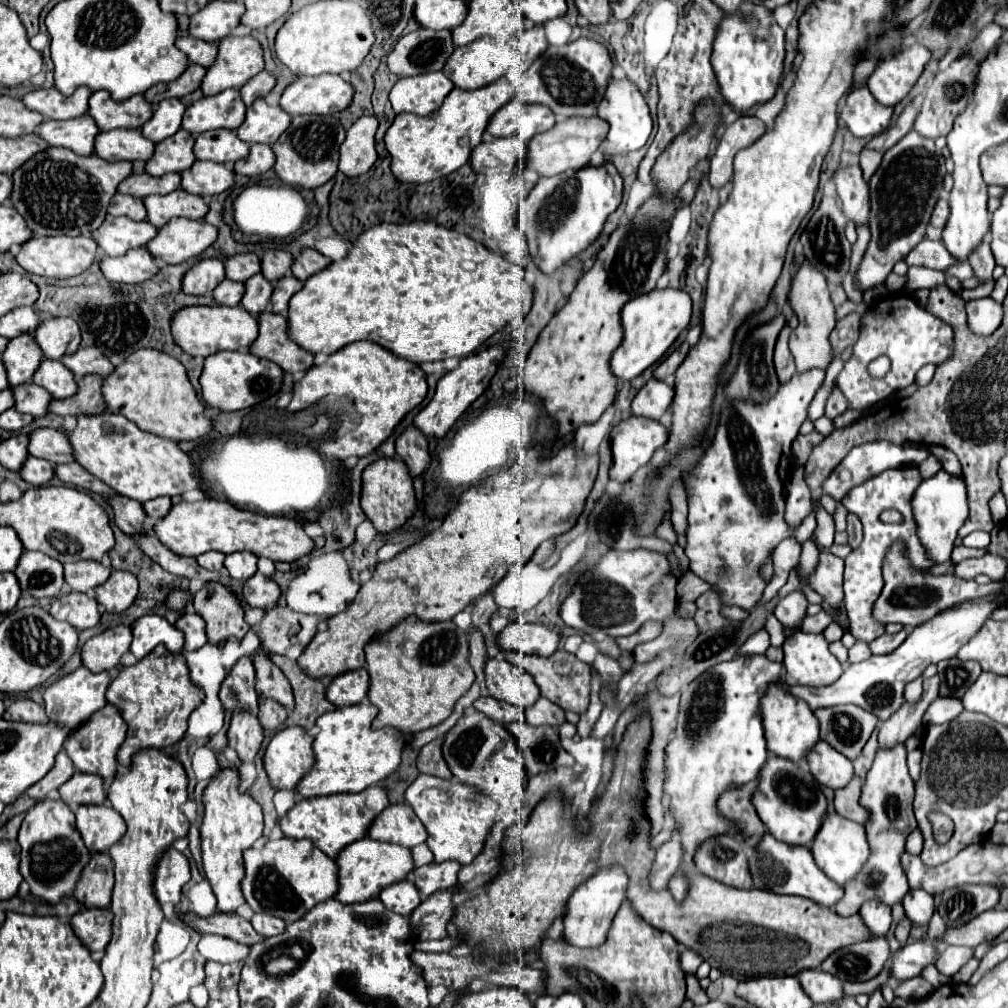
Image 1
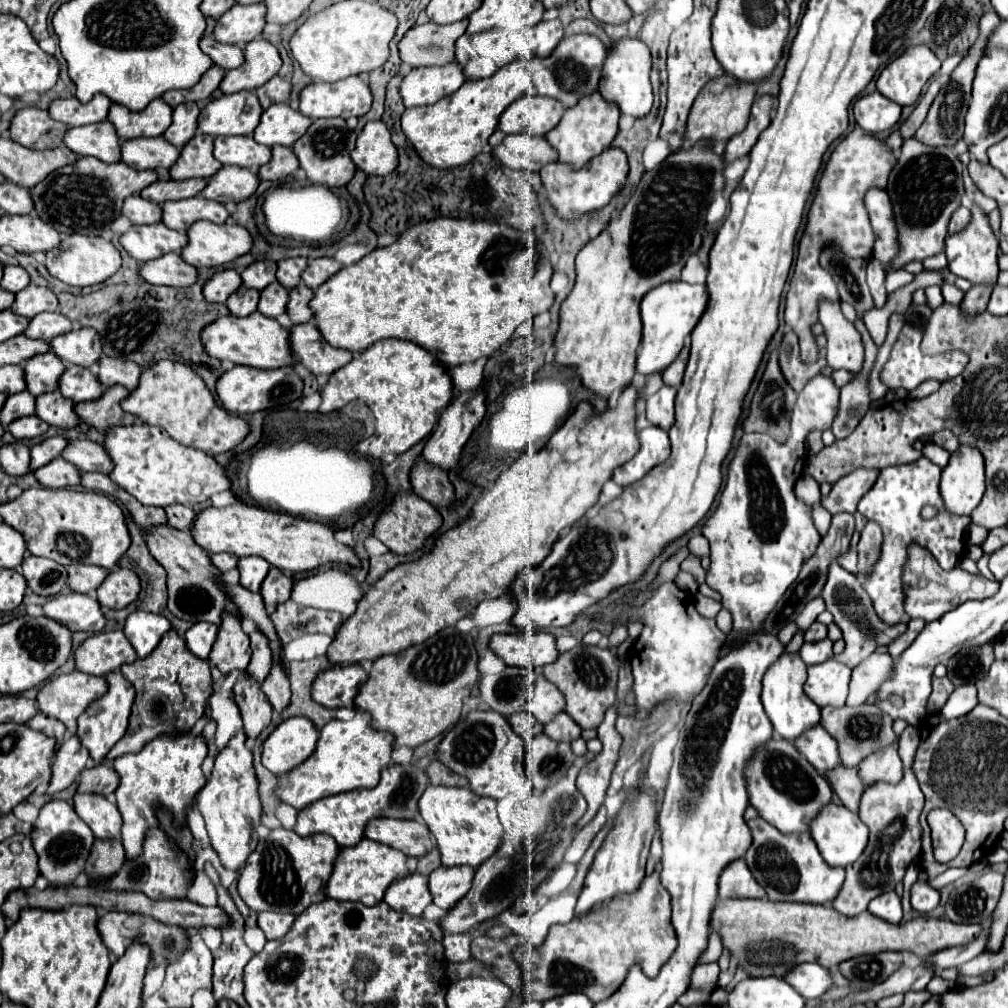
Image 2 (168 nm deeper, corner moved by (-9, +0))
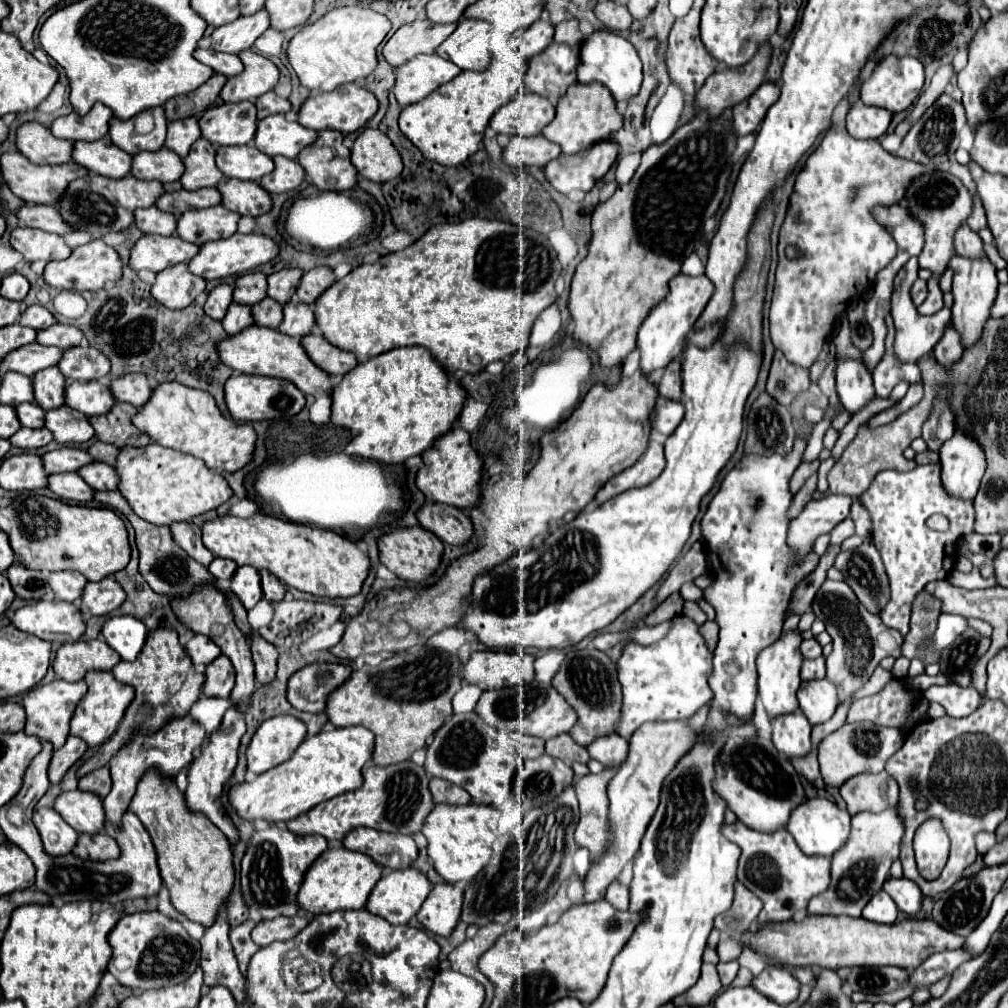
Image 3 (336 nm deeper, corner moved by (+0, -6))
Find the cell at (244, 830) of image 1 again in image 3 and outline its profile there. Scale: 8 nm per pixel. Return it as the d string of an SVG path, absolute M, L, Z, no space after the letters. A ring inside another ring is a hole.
M229 708L221 726L219 726L219 730L215 734L211 734L207 748L189 766L189 776L187 776L189 786L187 786L187 792L185 792L187 808L191 812L205 814L227 836L231 846L235 846L239 842L239 830L235 828L231 816L225 812L225 808L221 804L221 796L223 796L225 784L229 782L229 778L233 776L233 770L237 766L237 750L239 750L239 742L241 742L243 734L245 734L245 716L239 710Z

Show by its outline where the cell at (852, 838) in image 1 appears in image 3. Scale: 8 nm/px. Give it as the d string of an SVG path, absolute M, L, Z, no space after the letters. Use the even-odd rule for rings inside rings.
M811 798L803 802L799 808L793 810L787 830L793 834L797 846L807 854L807 856L827 856L831 858L835 850L841 850L847 844L849 838L849 812L839 810L835 802L827 798Z

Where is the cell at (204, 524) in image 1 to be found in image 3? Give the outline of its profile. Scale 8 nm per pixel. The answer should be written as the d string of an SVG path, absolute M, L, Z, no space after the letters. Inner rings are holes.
M261 512L249 518L235 518L229 514L217 516L215 520L205 522L201 530L203 544L215 556L231 558L239 566L247 564L257 570L265 568L271 574L275 574L285 586L297 588L301 592L329 598L347 598L359 594L361 584L367 578L367 554L361 552L351 540L331 530L295 524Z

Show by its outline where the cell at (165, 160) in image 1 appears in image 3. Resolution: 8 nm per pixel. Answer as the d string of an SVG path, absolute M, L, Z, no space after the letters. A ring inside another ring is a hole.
M199 138L191 146L187 158L183 158L183 164L185 172L179 178L179 182L185 190L217 186L219 180L223 178L221 170L215 166L215 150L205 138Z

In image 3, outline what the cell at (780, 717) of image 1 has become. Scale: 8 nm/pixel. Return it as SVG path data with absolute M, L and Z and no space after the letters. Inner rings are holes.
M793 630L793 632L781 634L781 638L775 644L771 644L767 650L763 650L763 654L759 654L759 658L757 658L759 698L761 698L769 718L793 714L799 710L797 696L795 696L799 690L799 684L801 684L801 678L799 678L799 670L801 670L799 644L801 644L801 636L797 630Z

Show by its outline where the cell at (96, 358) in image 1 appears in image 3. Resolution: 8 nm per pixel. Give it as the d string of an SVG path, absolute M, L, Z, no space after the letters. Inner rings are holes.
M123 374L115 380L111 380L109 390L115 400L129 402L137 408L143 406L151 396L151 386L149 386L149 380L145 374Z

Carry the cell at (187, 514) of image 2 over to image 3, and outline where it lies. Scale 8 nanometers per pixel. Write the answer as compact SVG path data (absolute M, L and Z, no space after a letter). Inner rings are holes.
M175 522L175 526L169 526L173 540L199 564L207 566L215 556L203 546L201 542L201 528L193 522Z

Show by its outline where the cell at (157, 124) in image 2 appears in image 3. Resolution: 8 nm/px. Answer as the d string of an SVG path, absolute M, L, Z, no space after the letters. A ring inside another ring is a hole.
M163 108L151 110L155 116L155 130L149 134L137 134L133 130L133 120L119 120L111 118L111 130L109 138L119 146L121 150L127 150L127 154L137 154L141 150L159 150L163 148L165 142L165 132L167 132L167 118Z

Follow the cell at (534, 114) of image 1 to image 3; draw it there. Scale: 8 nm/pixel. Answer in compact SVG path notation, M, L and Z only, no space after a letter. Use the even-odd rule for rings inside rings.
M521 90L491 118L491 128L507 136L537 136L555 118L555 104L547 98Z

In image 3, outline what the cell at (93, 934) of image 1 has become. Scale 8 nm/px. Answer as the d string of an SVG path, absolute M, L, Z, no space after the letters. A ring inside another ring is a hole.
M157 910L125 914L107 938L113 948L107 970L127 988L151 990L173 986L187 980L199 966L199 942L193 940L177 920L171 920Z

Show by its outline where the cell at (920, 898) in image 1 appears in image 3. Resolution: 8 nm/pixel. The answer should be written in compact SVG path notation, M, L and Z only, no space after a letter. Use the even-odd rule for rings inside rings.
M889 878L885 882L885 892L895 900L897 908L909 916L917 916L923 910L923 894L919 886L907 878Z

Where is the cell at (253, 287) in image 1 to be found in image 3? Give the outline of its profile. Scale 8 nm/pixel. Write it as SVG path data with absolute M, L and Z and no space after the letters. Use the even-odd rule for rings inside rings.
M263 298L263 302L257 302L253 306L253 320L257 326L267 326L267 328L277 328L283 320L281 304L275 302L273 298Z

